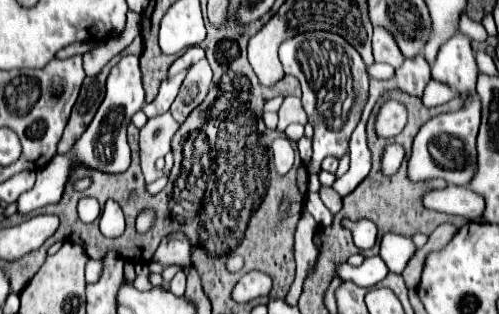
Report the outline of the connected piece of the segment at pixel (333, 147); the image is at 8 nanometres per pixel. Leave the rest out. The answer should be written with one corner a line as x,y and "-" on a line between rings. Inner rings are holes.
314,31
296,35
294,39
282,43
280,61
286,75
298,77
302,85
302,105
314,127
312,167
318,167
328,155
340,159
348,151
350,135
358,125
368,99
370,77
360,53
346,39
334,33

